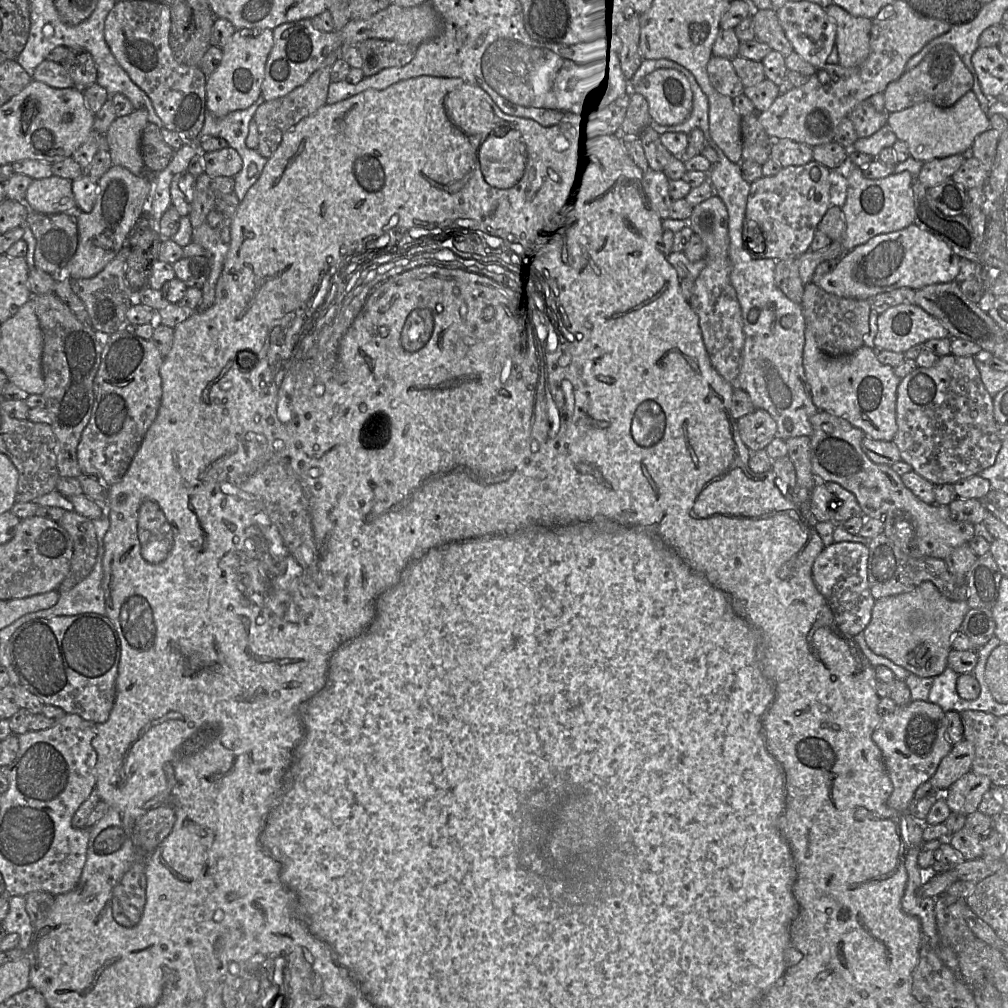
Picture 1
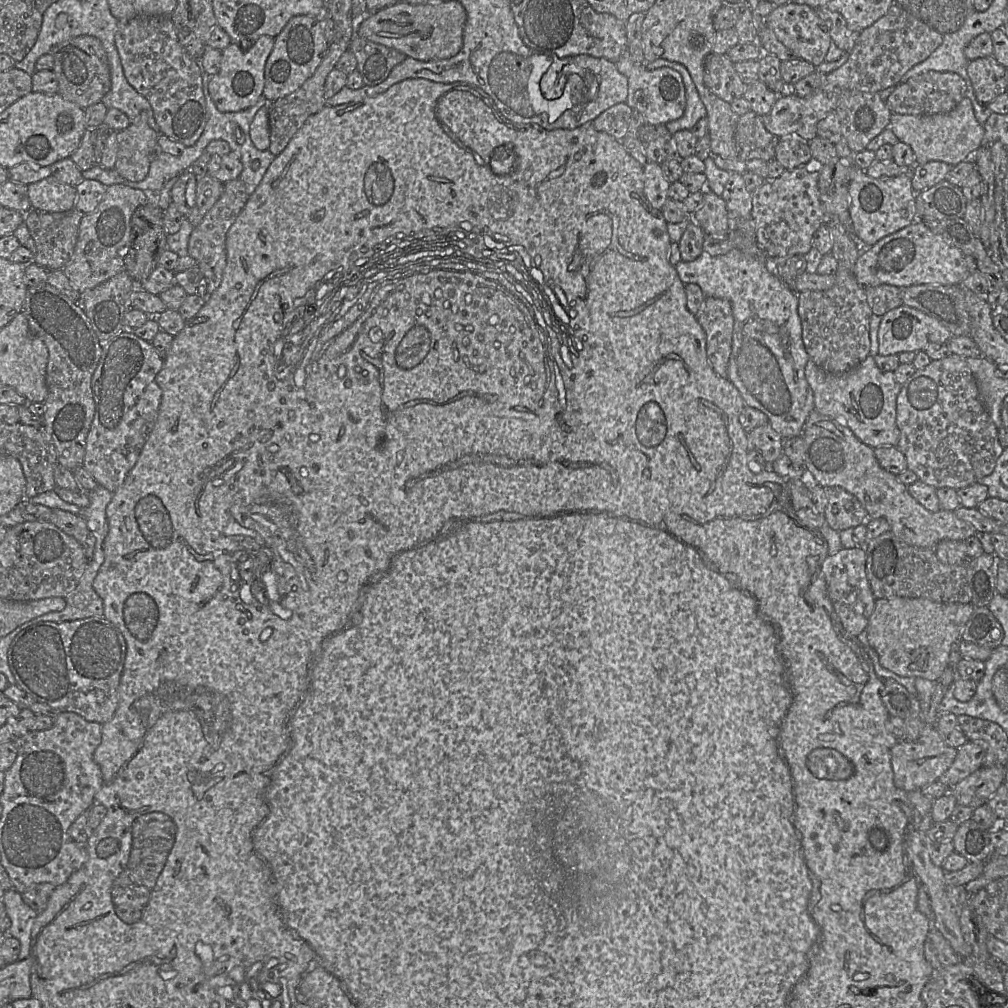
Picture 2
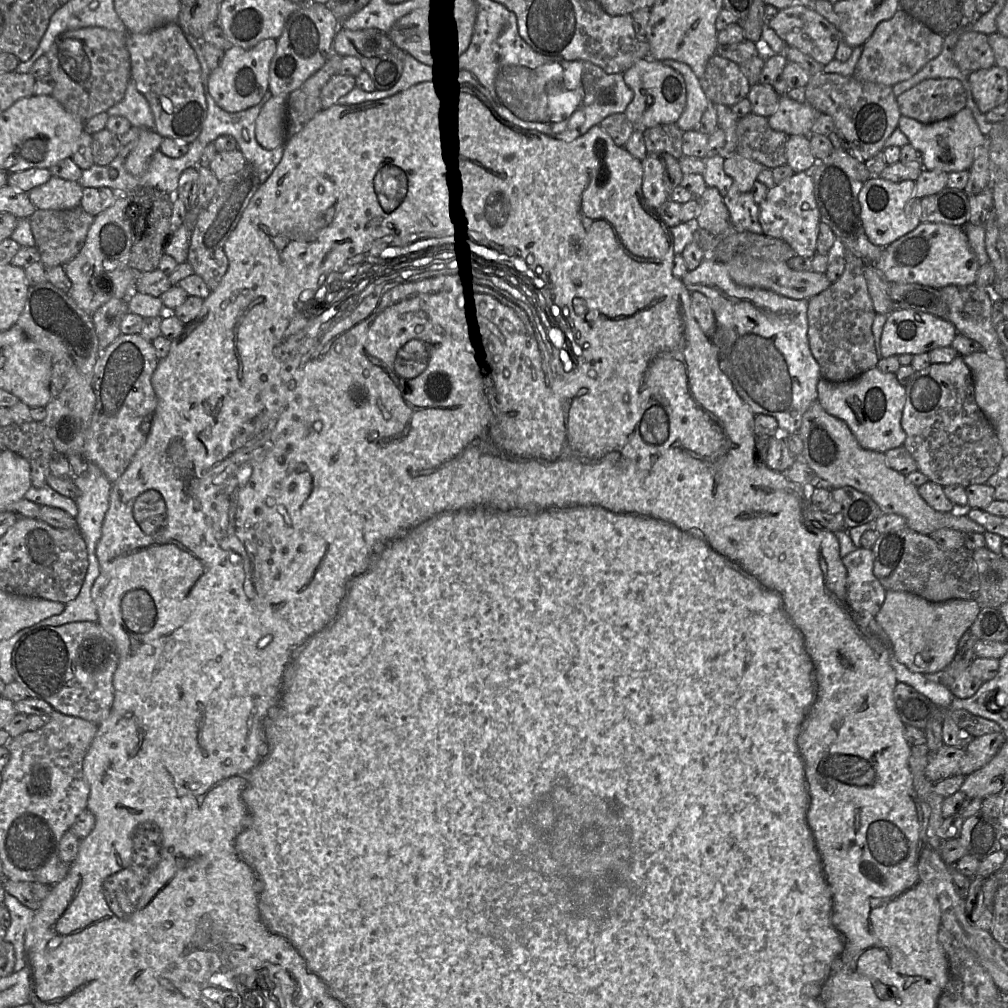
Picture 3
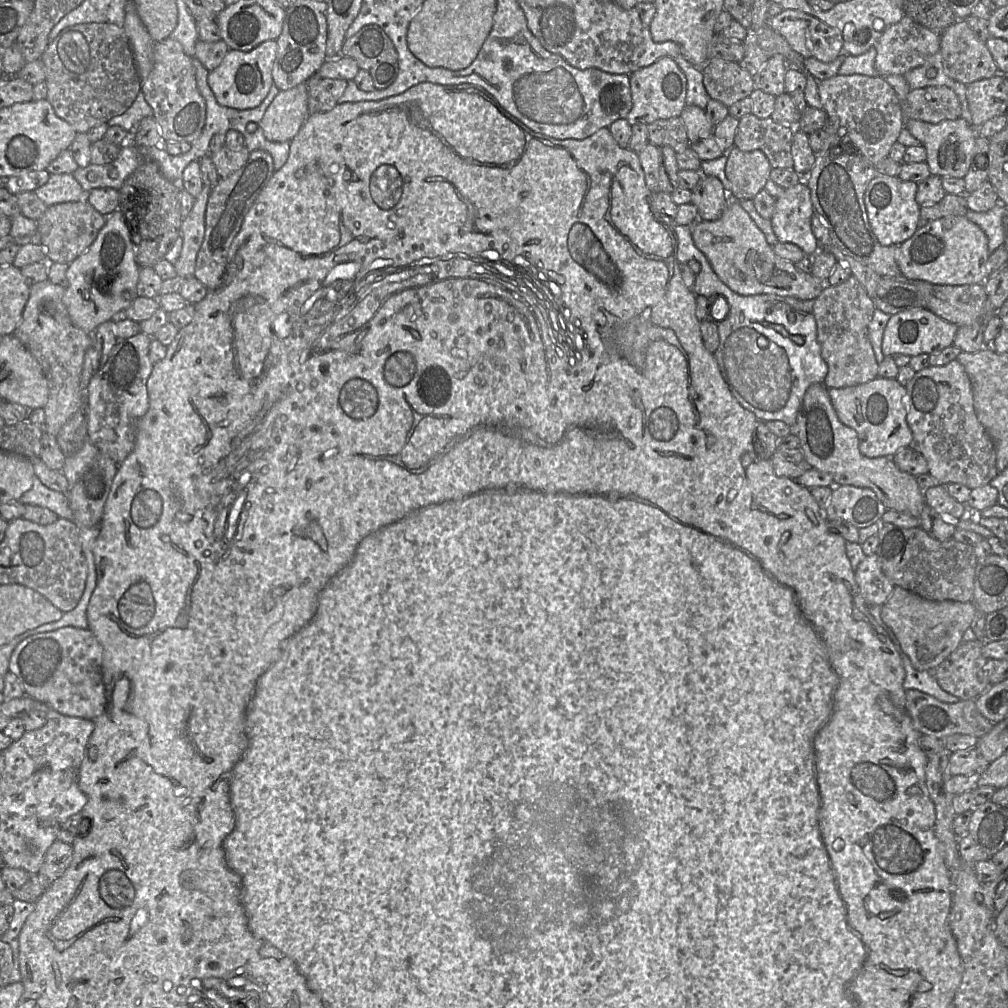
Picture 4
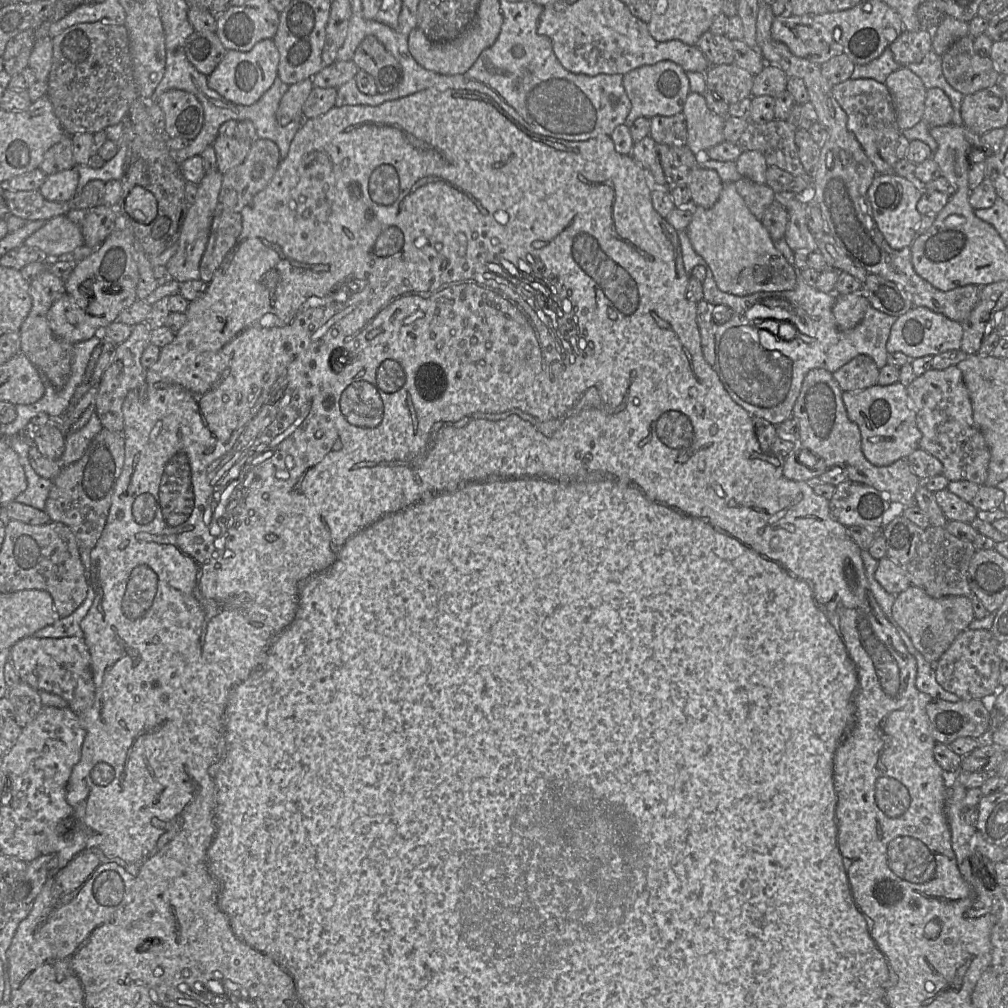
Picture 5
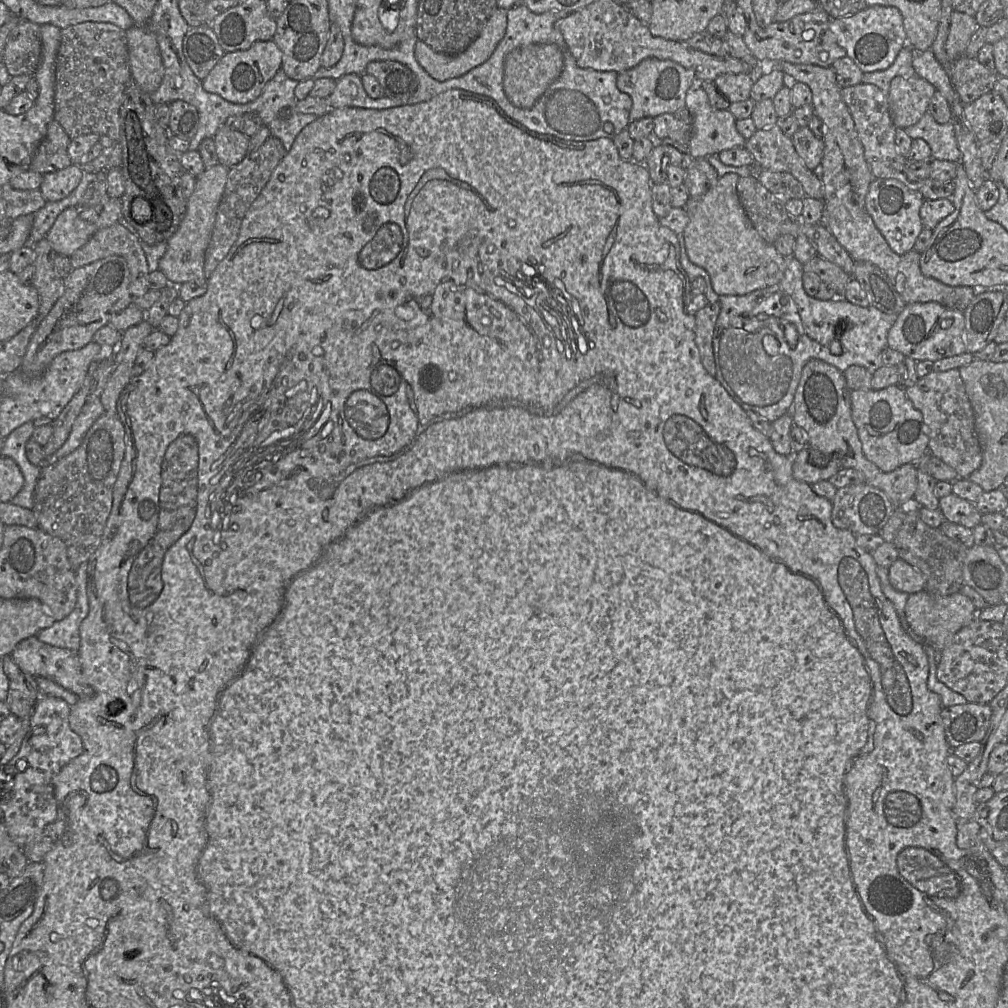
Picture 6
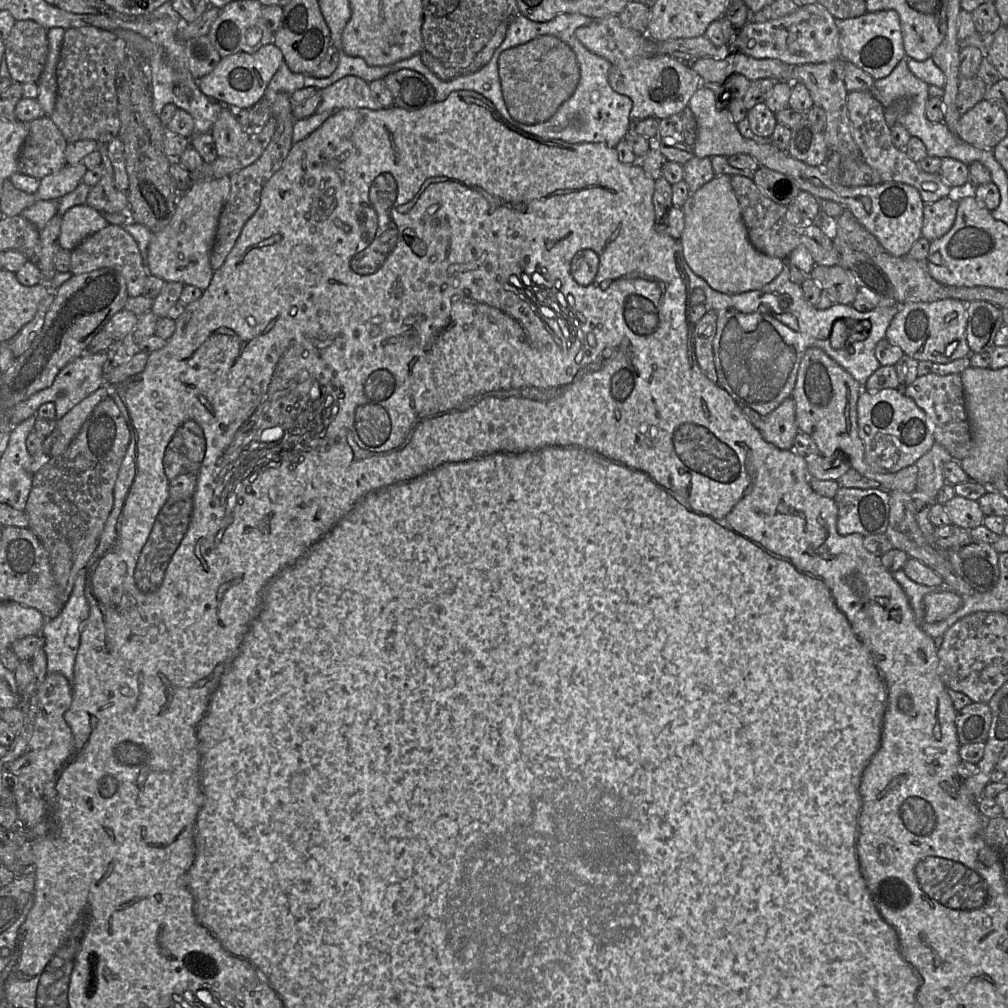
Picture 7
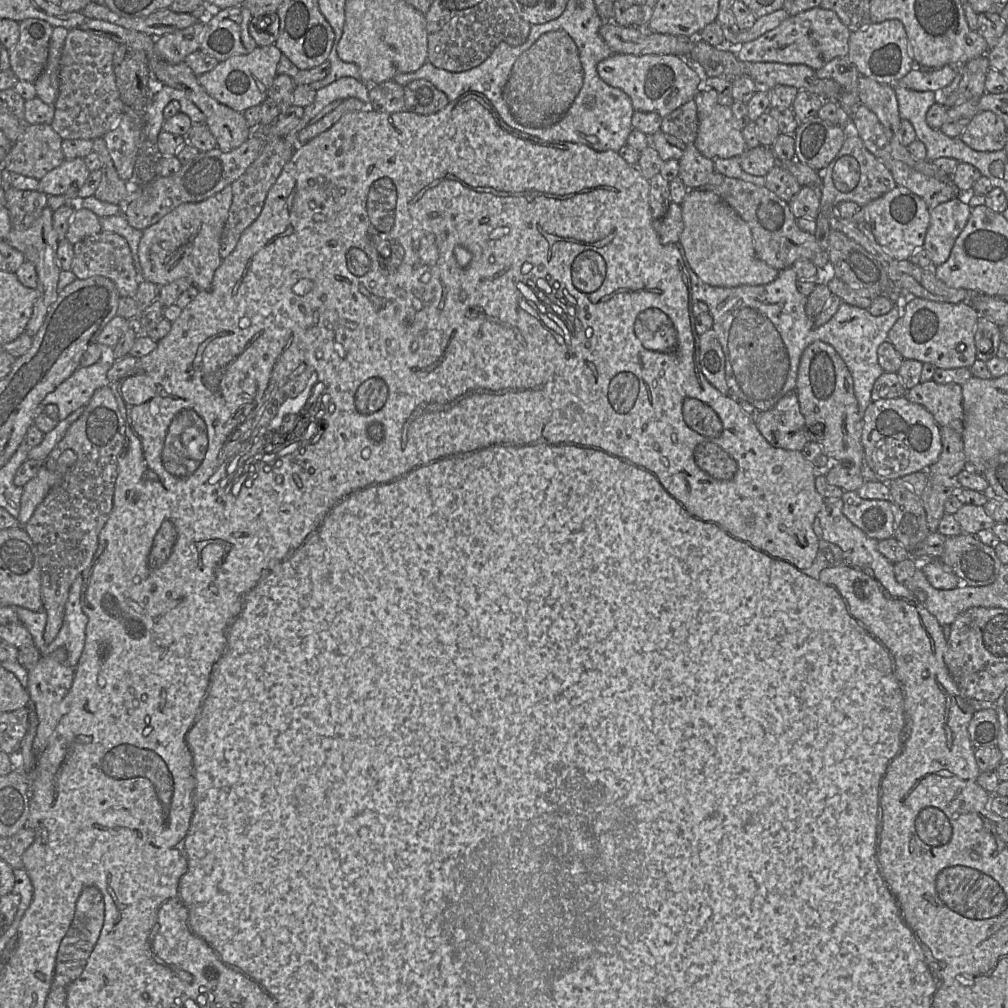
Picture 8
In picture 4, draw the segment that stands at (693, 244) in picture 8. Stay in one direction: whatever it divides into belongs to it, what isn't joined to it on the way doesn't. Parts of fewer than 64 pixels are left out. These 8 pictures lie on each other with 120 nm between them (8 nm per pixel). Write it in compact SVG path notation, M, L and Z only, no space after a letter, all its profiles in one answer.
M732 197L728 198L719 219L697 219L690 226L690 231L695 246L706 256L720 280L740 295L771 294L814 300L826 284L826 281L820 281L811 274L798 271L794 263L774 253L762 231L739 201Z

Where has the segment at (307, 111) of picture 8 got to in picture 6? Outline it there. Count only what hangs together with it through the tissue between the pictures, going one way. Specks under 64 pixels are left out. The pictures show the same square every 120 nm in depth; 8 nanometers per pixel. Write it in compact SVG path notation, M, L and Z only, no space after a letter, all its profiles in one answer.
M347 74L336 82L332 94L327 98L330 109L344 107L363 107L372 109L386 109L402 105L400 99L384 96L372 98L365 91L361 75Z

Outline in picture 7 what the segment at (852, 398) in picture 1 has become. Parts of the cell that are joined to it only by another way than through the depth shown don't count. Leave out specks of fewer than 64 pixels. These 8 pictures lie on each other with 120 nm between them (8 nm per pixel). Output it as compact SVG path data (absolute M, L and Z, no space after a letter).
M887 388L875 393L863 390L857 401L857 425L865 460L880 474L895 473L915 464L935 443L925 412L903 394L902 388Z

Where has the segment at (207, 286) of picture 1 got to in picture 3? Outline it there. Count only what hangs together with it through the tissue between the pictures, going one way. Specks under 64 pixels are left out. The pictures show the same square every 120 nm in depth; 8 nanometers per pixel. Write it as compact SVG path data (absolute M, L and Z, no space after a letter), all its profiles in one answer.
M245 166L237 173L219 181L209 204L200 211L192 231L187 261L195 274L200 276L210 290L214 290L228 269L224 245L237 226L244 210L256 193L261 182L255 167Z

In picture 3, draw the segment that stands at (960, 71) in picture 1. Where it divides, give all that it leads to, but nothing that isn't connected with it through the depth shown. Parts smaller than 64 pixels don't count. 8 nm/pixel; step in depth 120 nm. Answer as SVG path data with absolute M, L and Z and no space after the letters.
M956 78L921 81L897 97L901 115L931 124L957 114L966 107L967 94Z

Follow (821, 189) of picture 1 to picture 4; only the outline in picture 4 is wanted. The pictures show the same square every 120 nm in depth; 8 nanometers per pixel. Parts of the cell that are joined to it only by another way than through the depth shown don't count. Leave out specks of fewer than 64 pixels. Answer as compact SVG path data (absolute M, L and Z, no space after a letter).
M804 179L785 189L776 199L770 219L778 241L797 245L808 257L815 255L819 246L811 227L813 214L810 190Z

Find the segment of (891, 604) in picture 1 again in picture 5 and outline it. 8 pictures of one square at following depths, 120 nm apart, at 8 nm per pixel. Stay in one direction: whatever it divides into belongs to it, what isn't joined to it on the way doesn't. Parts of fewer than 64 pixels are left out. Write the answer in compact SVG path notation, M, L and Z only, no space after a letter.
M911 585L896 596L892 616L908 634L914 647L927 661L933 662L939 660L958 634L968 628L974 620L974 611L967 596L932 598L922 589Z

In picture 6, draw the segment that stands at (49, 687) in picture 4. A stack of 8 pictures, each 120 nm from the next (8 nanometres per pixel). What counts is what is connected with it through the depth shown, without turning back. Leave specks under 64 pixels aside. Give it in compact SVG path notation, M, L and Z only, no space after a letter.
M35 635L18 642L11 653L11 657L21 672L34 677L50 679L64 689L74 693L78 699L91 698L93 695L93 688L84 680L78 652L41 642Z

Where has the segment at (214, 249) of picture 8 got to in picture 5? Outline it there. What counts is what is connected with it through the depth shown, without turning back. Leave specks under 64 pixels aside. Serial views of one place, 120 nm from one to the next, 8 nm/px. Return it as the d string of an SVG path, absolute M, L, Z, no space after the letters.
M219 171L206 173L198 184L195 201L188 207L185 219L182 224L182 230L177 242L177 251L165 265L173 280L180 284L186 281L200 279L200 260L208 242L213 215L221 188L222 178L223 174Z

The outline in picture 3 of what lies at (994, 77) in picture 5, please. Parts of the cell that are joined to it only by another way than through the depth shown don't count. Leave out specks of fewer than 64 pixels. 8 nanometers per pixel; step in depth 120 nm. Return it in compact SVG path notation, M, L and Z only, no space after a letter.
M961 30L953 50L953 61L967 76L976 70L996 65L988 36L970 30Z

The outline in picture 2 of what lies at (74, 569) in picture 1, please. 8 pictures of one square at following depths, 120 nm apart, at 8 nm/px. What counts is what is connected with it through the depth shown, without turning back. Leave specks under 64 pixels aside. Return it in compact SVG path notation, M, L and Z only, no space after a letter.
M53 509L50 522L66 534L74 537L81 544L88 562L93 558L95 537L81 515L61 509Z

